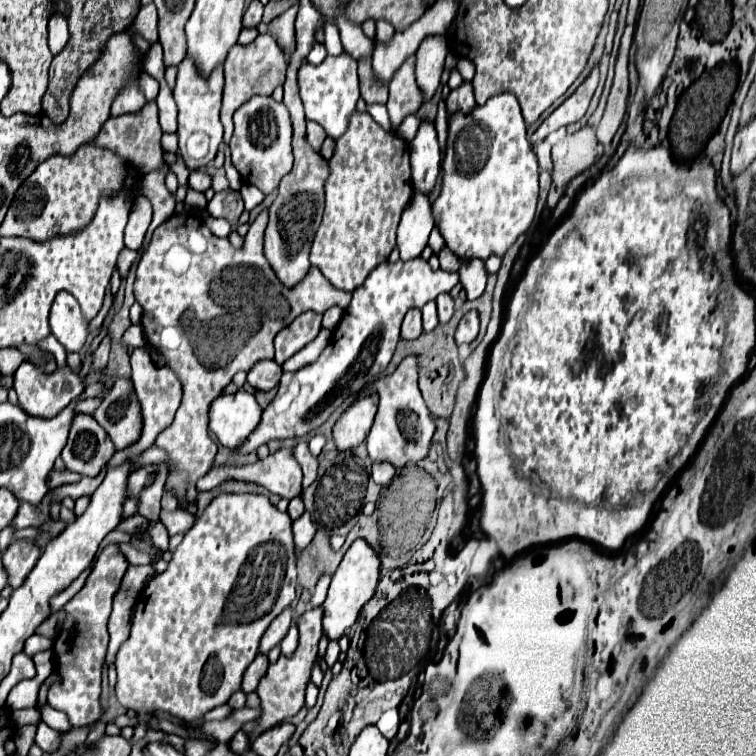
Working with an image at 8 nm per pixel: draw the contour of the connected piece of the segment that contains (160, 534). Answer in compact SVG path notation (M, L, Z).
M160 521L150 523L148 533L152 535L154 547L158 547L158 549L162 549L162 551L166 551L166 549L168 549L168 531L166 531L166 527L164 527Z

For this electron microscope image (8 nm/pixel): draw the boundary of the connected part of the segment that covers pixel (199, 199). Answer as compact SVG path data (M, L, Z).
M188 187L186 203L188 203L190 207L194 207L194 209L204 209L204 207L206 207L206 195L200 193L200 191L196 191L196 189L192 189L192 187Z

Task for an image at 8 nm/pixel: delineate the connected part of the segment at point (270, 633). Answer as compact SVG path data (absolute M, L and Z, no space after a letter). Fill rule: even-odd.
M286 607L272 623L270 627L266 629L262 641L260 641L260 653L268 653L272 647L276 647L288 633L290 629L290 623L292 623L292 609Z

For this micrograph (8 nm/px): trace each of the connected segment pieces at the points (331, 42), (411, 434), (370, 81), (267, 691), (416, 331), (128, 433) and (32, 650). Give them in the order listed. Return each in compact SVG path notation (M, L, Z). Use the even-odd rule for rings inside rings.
M326 21L324 23L324 46L328 52L328 55L336 56L340 55L343 51L343 46L340 39L338 27L336 27L336 21Z
M408 355L400 361L400 365L392 375L374 379L366 389L362 389L356 395L356 399L366 397L368 393L380 395L380 405L372 425L372 433L366 439L368 455L372 461L390 461L394 467L404 467L408 461L416 463L428 455L430 439L436 427L424 403L424 397L418 389L418 371L420 371L420 357Z
M358 61L358 77L360 77L360 95L368 105L388 101L388 85L376 81L370 61Z
M310 607L304 613L302 621L298 623L298 629L300 629L300 643L298 643L296 653L292 657L280 657L274 665L270 665L256 689L256 693L262 701L262 717L260 717L258 729L254 731L254 737L260 735L262 731L266 731L268 727L274 727L278 721L296 715L300 711L300 707L304 705L306 683L310 681L310 669L312 669L312 663L316 661L318 641L322 637L322 607Z
M410 309L402 321L402 339L416 339L422 333L422 319L418 309Z
M118 379L104 395L102 405L94 411L96 421L106 429L116 449L124 449L138 441L142 431L140 403L128 379Z
M34 634L25 641L24 653L26 653L28 657L34 657L36 653L46 651L46 649L50 649L50 647L52 647L52 641L49 638Z

